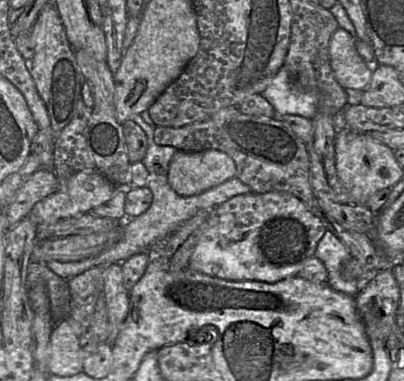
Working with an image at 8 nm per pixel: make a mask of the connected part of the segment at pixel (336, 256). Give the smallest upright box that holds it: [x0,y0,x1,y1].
[315,230,364,296]

